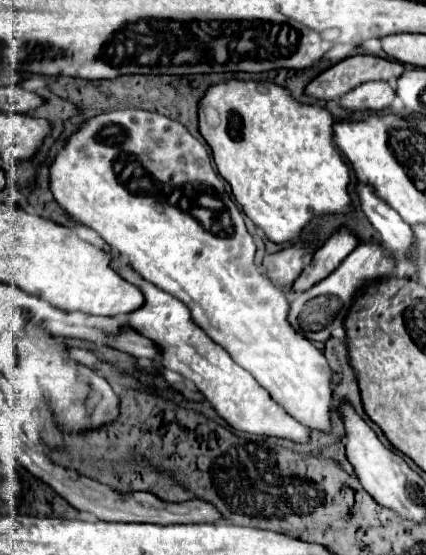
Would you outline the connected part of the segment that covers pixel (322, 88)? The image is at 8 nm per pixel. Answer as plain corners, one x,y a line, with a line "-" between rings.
355,55
339,61
337,65
329,67
321,75
317,75
307,87
305,95
313,99
339,99
351,89
367,81
389,81
393,83
405,67
397,61
387,61
381,57
371,55

